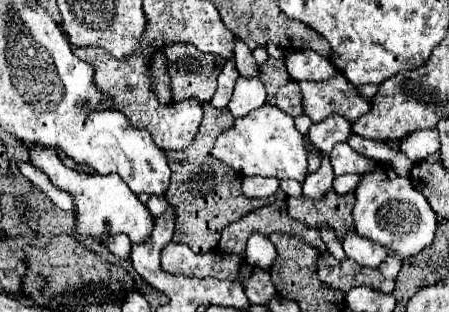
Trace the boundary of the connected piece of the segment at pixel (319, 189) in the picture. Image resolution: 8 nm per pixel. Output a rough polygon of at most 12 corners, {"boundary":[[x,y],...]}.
{"boundary":[[321,168],[303,182],[303,196],[323,200],[333,184],[333,168]]}

